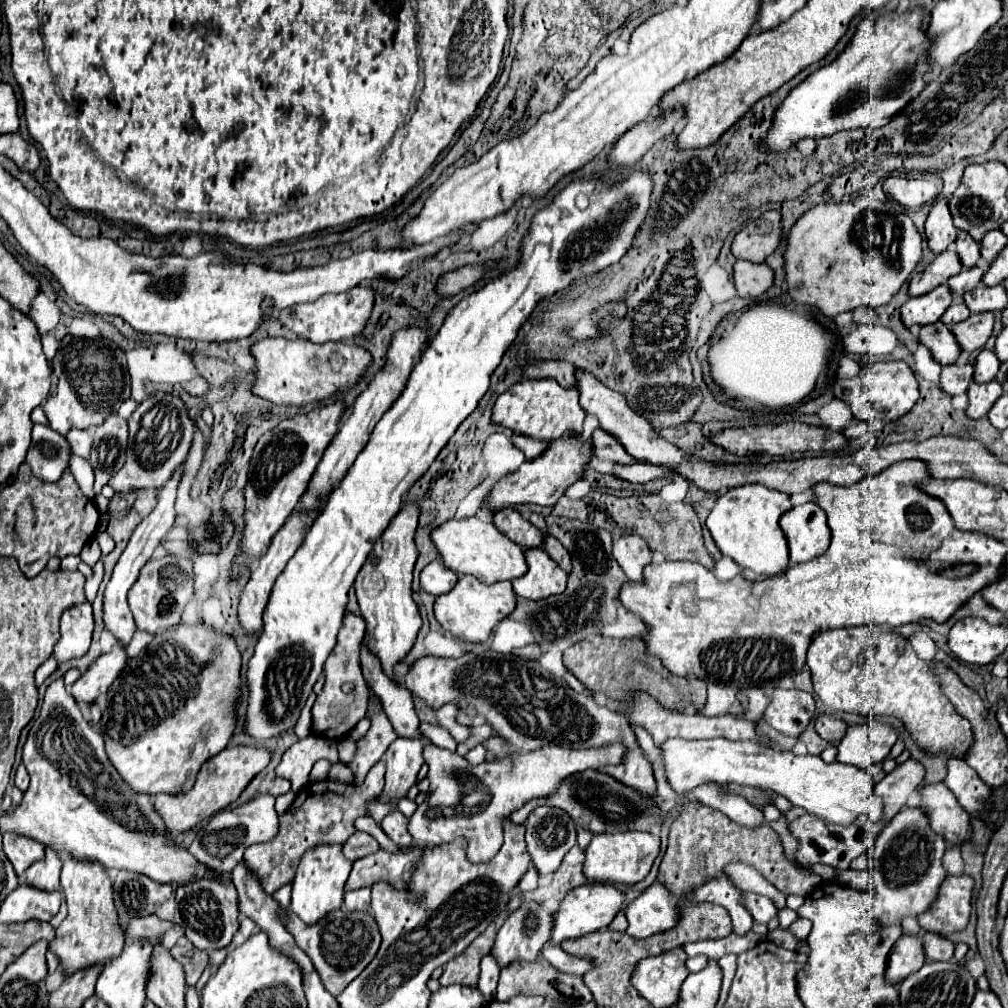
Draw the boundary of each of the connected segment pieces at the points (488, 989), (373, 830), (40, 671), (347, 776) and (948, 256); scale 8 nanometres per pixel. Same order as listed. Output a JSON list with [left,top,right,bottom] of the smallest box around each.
[[478,955,500,1003],[356,815,400,851],[36,657,58,687],[328,761,352,783],[910,249,962,297]]

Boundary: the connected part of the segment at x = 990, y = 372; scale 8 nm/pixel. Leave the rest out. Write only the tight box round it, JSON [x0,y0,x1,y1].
[974,349,1000,383]

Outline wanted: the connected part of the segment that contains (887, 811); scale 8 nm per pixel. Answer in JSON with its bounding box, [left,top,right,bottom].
[876,759,924,825]

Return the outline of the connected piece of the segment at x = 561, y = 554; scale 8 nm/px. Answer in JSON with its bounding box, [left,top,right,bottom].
[542,535,572,573]

